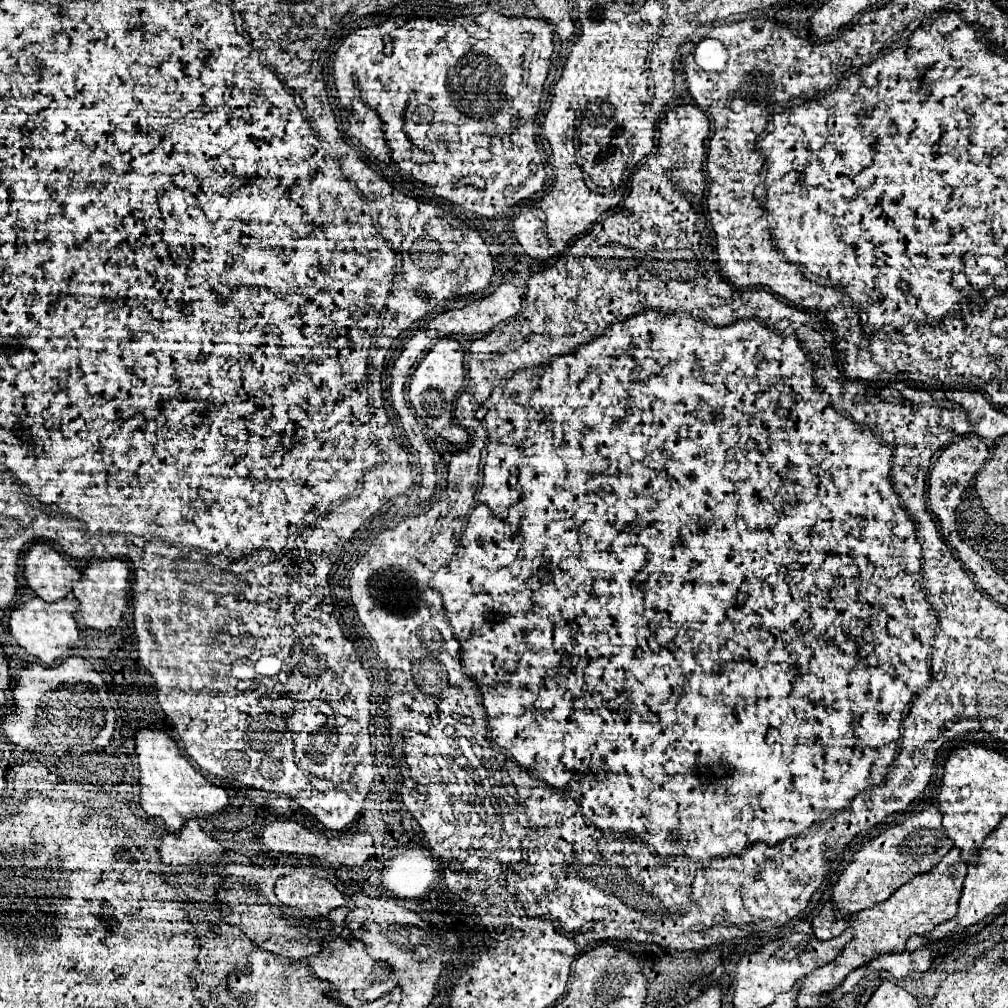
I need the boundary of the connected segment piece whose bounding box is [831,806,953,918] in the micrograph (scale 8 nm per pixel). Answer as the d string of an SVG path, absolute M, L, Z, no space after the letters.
M935 806L909 816L903 824L891 826L883 834L865 842L853 856L853 862L837 878L831 890L837 918L847 918L879 902L885 902L899 886L907 884L911 878L931 872L951 848L953 844L941 826L941 812Z

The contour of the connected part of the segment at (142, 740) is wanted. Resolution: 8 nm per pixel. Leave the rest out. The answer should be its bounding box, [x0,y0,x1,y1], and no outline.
[133,728,229,834]

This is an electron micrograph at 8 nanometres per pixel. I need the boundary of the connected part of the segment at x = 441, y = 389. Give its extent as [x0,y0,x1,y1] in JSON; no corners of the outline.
[409,338,463,406]

